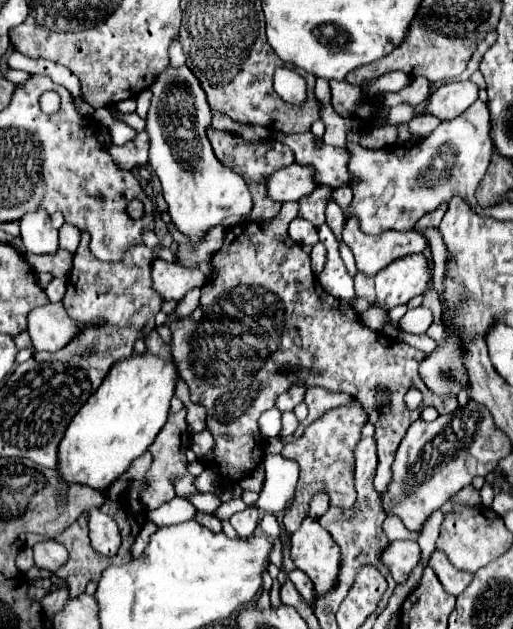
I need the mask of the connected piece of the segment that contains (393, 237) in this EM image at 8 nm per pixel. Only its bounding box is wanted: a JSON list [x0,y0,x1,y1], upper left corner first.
[342,220,426,276]

